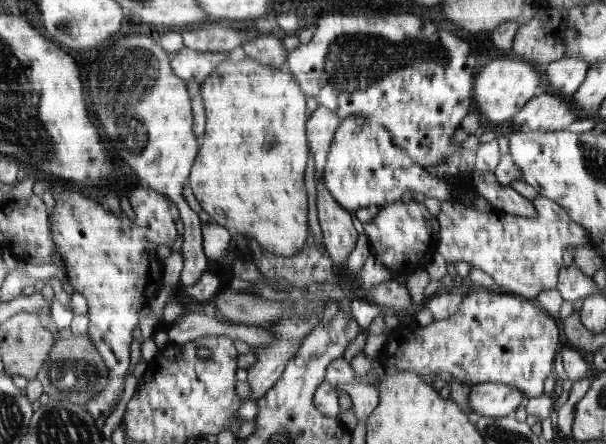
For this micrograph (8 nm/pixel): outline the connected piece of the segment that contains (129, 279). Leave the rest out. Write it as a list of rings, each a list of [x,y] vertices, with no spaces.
[[[144,185],[131,189],[127,197],[136,214],[135,220],[129,219],[124,211],[121,218],[119,215],[111,214],[111,210],[107,212],[96,197],[71,191],[60,191],[57,194],[56,204],[49,217],[50,227],[53,228],[53,240],[56,242],[62,262],[66,267],[64,278],[75,292],[79,292],[87,299],[87,305],[89,305],[87,314],[90,321],[87,334],[97,348],[101,359],[105,361],[105,367],[109,373],[107,386],[84,406],[97,419],[111,414],[115,410],[112,405],[119,401],[123,394],[125,374],[131,364],[130,347],[134,340],[132,333],[139,319],[138,313],[158,296],[159,289],[165,288],[164,269],[168,265],[168,260],[161,259],[161,252],[157,252],[157,246],[166,244],[173,248],[173,245],[177,244],[177,236],[181,236],[181,232],[177,232],[177,224],[181,224],[181,210],[177,208],[172,197]]]

